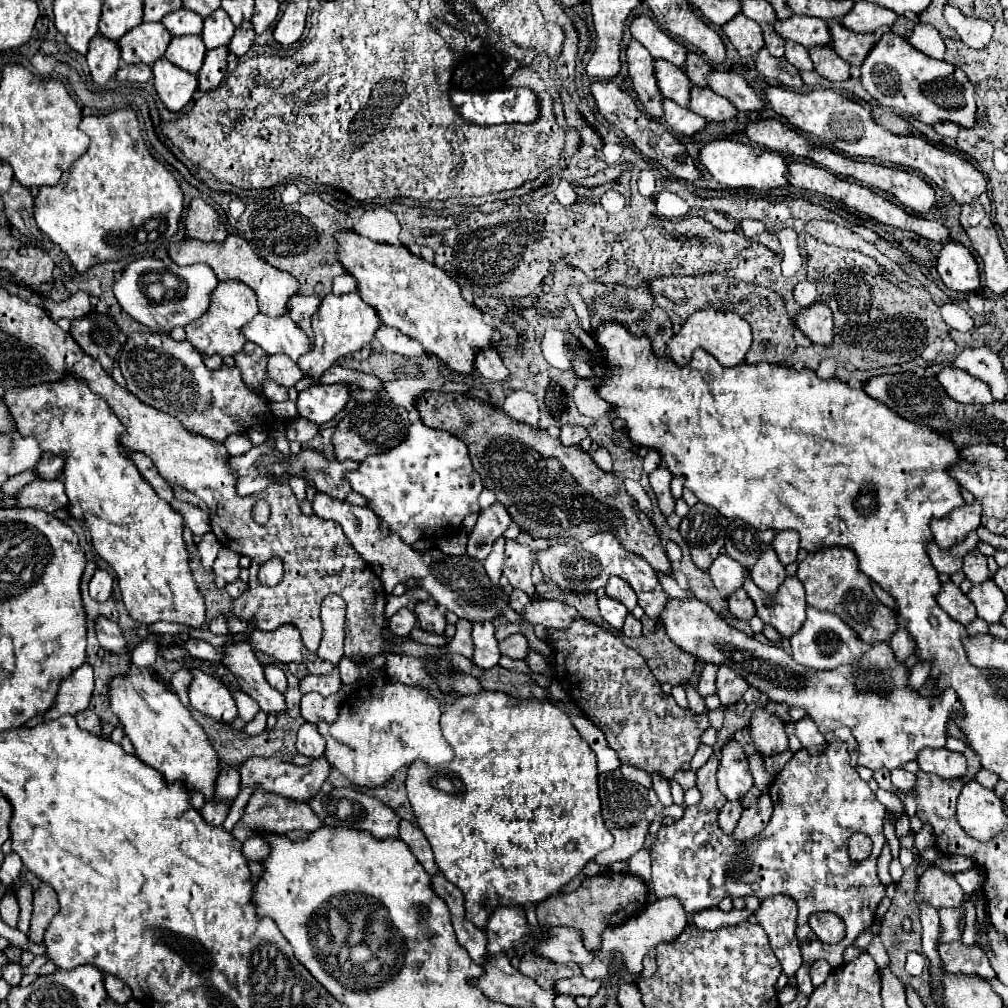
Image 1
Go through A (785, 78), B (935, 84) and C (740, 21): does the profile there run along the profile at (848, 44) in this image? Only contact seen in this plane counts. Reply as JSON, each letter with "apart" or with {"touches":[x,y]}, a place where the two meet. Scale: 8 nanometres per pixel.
{"A":"apart","B":{"touches":[871,50]},"C":"apart"}

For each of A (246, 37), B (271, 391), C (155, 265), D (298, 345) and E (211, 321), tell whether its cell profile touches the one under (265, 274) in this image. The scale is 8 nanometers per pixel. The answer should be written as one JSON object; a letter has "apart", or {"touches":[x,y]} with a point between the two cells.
{"A":"apart","B":"apart","C":{"touches":[196,263]},"D":{"touches":[272,316]},"E":{"touches":[248,286]}}

